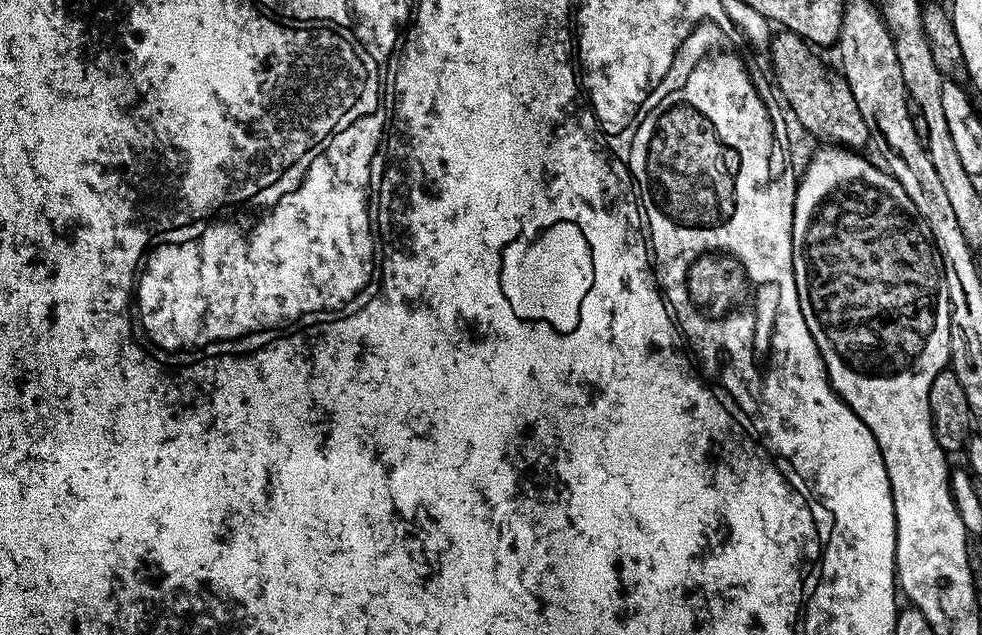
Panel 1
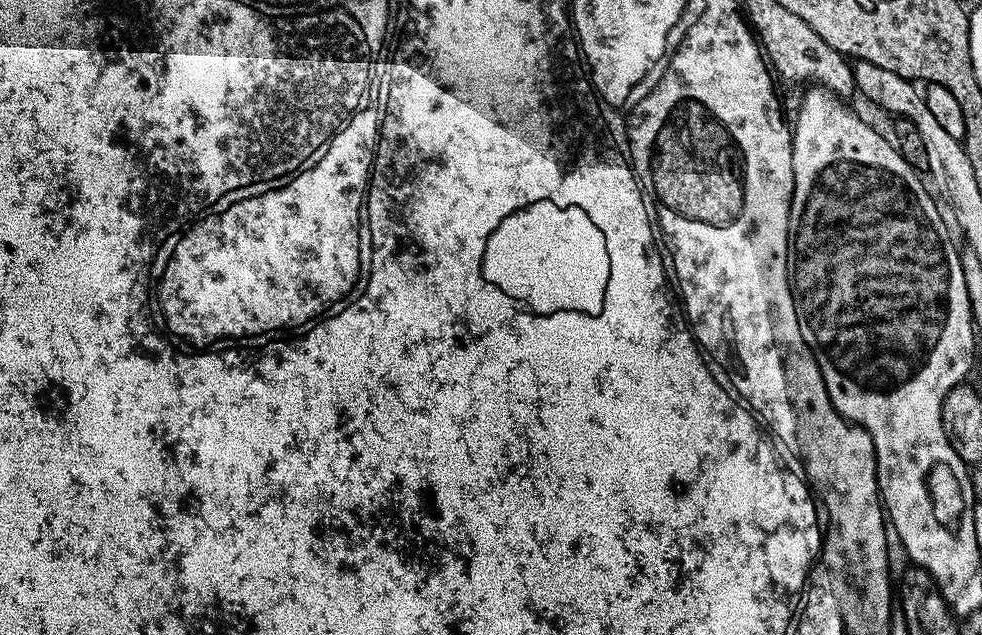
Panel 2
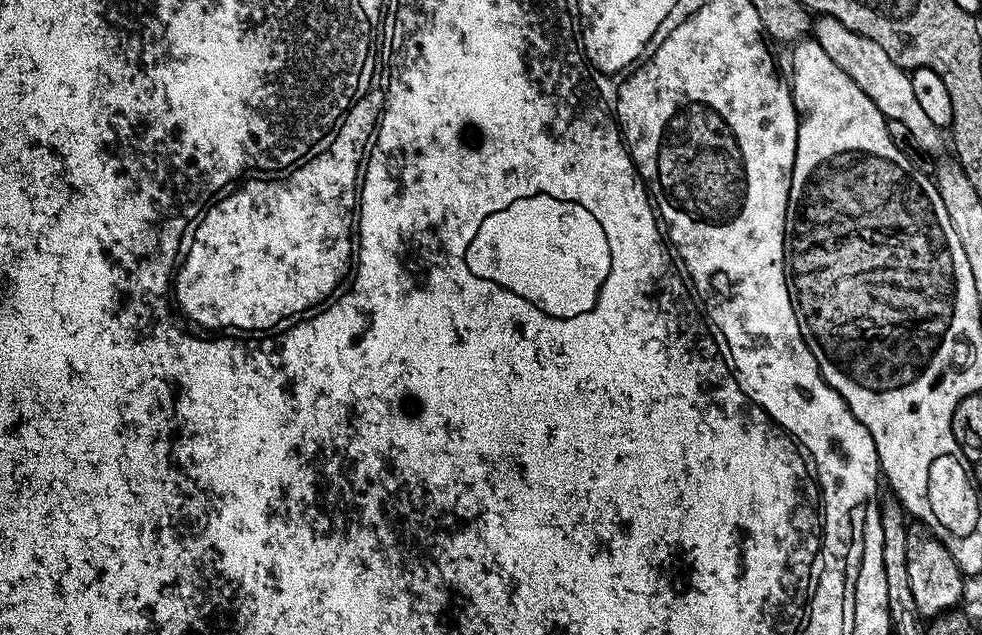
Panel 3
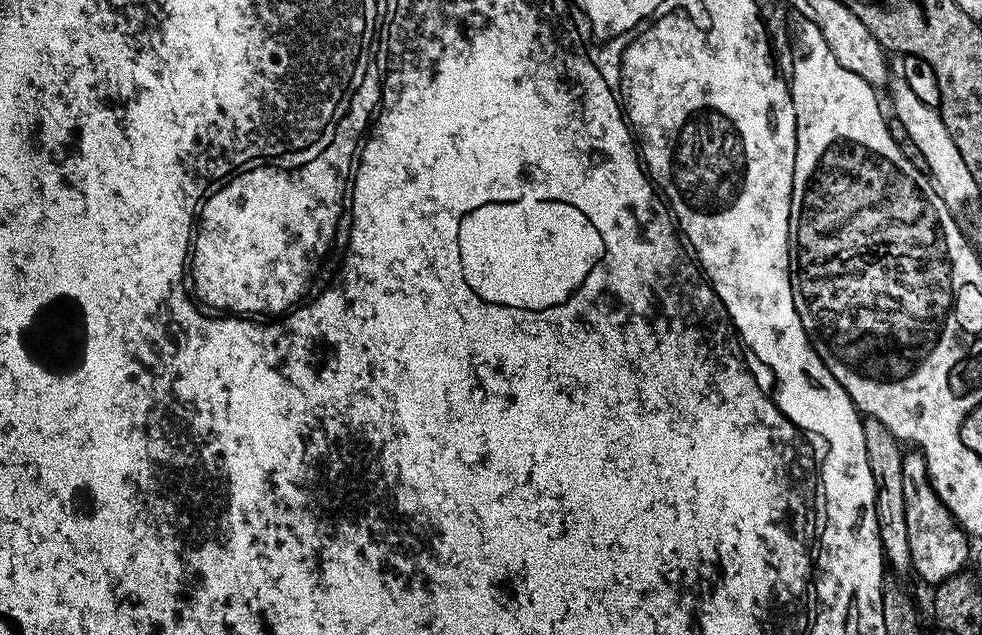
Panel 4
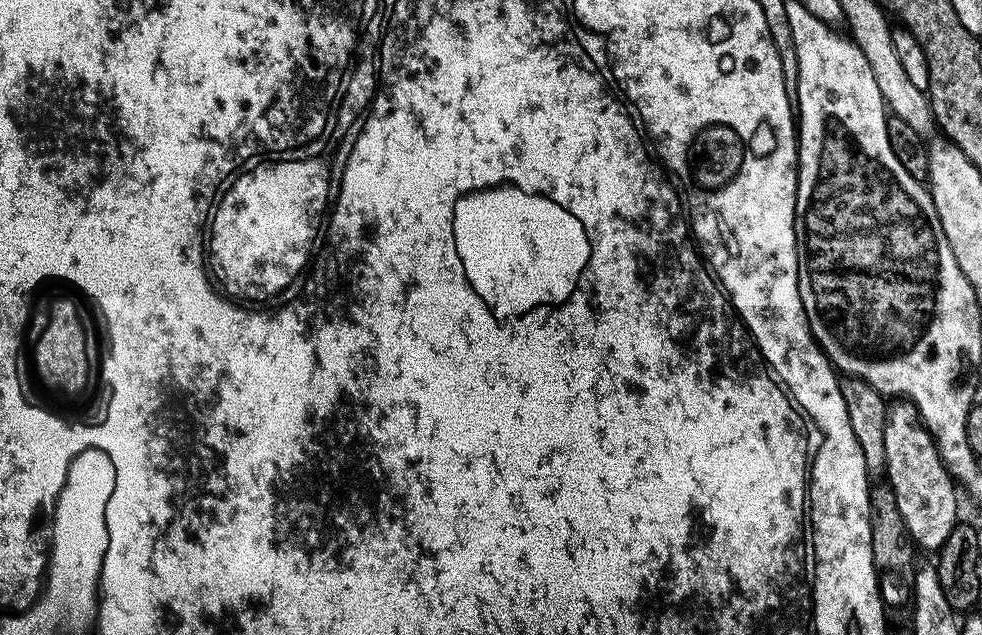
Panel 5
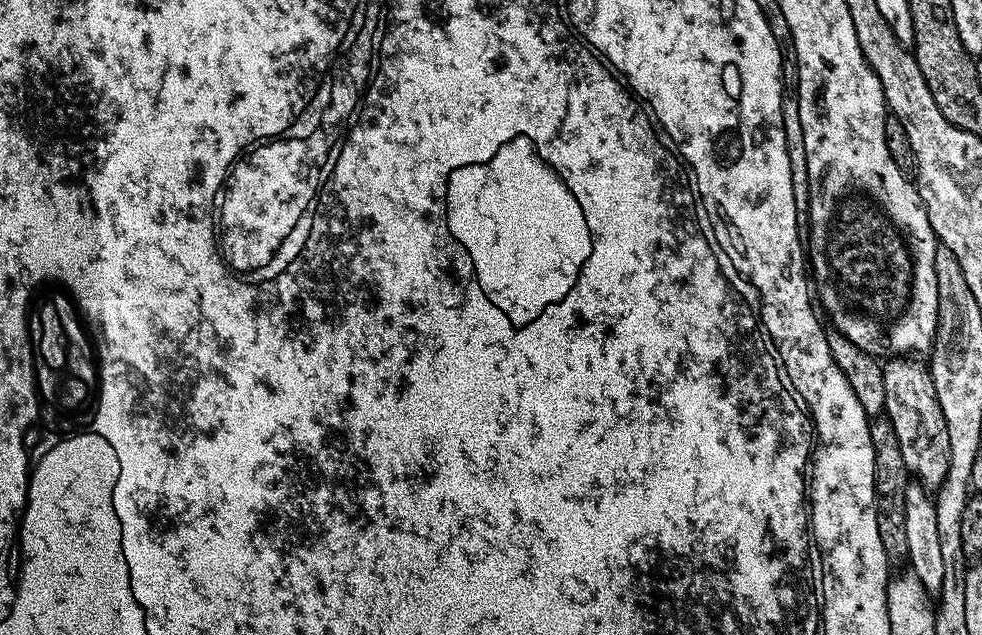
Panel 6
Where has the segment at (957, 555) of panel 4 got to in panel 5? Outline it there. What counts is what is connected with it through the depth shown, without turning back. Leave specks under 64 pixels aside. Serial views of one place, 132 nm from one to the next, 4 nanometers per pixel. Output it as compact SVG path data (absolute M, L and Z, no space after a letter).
M900 398L889 407L886 418L886 482L896 495L898 510L906 522L908 535L917 549L935 553L956 529L957 485L936 449L936 440L924 426L918 410Z

